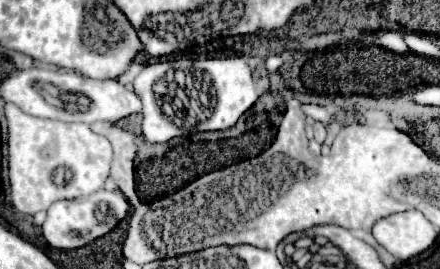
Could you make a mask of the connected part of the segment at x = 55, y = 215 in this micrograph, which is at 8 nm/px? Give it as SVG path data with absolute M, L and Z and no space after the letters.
M99 190L85 198L55 202L47 210L47 220L41 228L43 228L43 236L49 242L49 246L59 248L59 250L73 250L73 248L81 248L81 246L109 234L127 214L129 214L129 204L121 194L109 192L109 190Z

